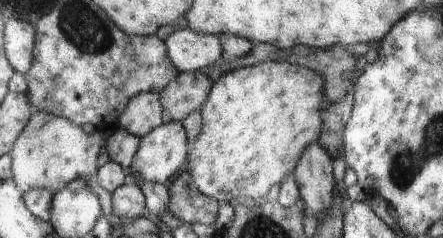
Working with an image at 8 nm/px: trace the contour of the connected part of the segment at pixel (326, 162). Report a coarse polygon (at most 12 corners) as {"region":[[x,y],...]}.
{"region":[[318,141],[293,178],[306,212],[318,220],[334,196],[332,160]]}

